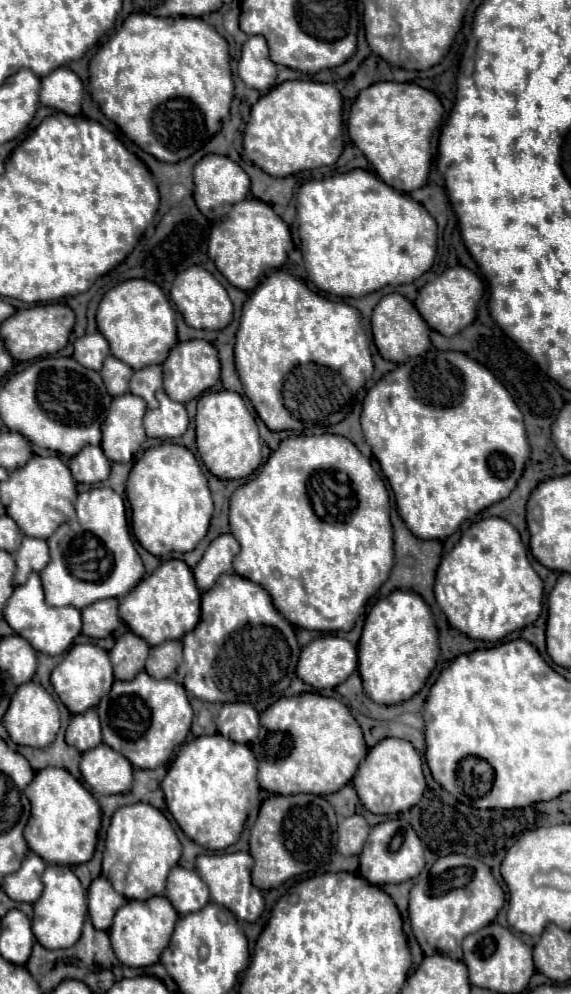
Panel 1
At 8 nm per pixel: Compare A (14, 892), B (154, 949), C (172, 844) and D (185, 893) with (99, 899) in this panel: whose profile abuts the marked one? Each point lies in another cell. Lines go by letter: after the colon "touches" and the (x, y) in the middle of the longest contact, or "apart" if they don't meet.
A: apart
B: touches (115, 914)
C: touches (113, 887)
D: apart

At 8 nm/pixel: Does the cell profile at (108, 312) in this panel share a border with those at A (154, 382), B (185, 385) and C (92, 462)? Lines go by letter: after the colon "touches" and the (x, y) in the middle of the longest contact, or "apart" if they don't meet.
A: touches (147, 365)
B: touches (170, 351)
C: apart

